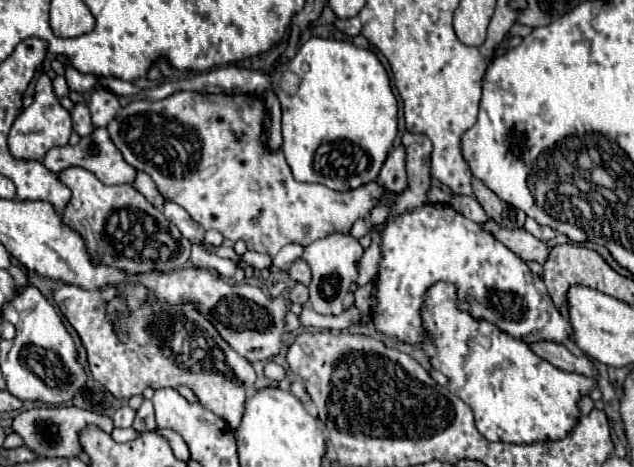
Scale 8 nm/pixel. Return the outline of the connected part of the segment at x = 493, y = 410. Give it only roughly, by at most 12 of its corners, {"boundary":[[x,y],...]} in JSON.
{"boundary":[[427,290],[433,368],[487,440],[559,440],[595,380]]}

